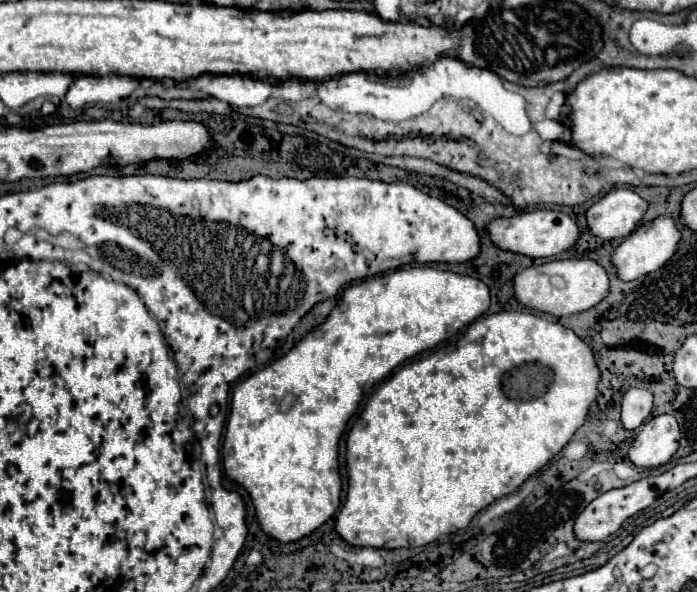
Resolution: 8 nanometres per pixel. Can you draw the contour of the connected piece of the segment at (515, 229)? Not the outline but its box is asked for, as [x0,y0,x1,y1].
[485,209,579,257]

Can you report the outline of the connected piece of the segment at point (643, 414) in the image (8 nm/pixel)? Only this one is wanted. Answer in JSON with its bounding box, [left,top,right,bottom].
[621,389,653,429]

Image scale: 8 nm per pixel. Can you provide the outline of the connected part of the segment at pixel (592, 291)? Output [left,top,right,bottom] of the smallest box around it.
[513,259,609,317]

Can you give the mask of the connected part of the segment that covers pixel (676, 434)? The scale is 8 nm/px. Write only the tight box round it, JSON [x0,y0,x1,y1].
[629,415,681,467]

